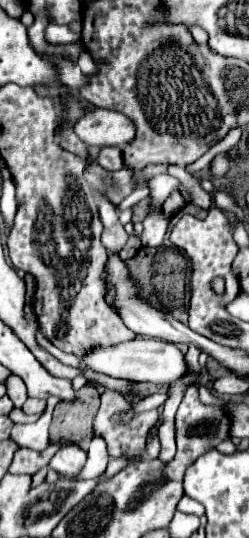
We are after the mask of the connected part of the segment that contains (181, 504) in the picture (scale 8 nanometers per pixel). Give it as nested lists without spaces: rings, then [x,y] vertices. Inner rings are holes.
[[[184,495],[178,502],[176,510],[185,514],[193,514],[198,517],[201,517],[205,513],[205,509],[200,503],[186,495]]]

